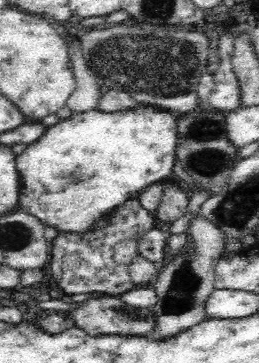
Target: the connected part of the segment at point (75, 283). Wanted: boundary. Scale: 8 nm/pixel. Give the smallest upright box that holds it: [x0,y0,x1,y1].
[48,198,154,296]

